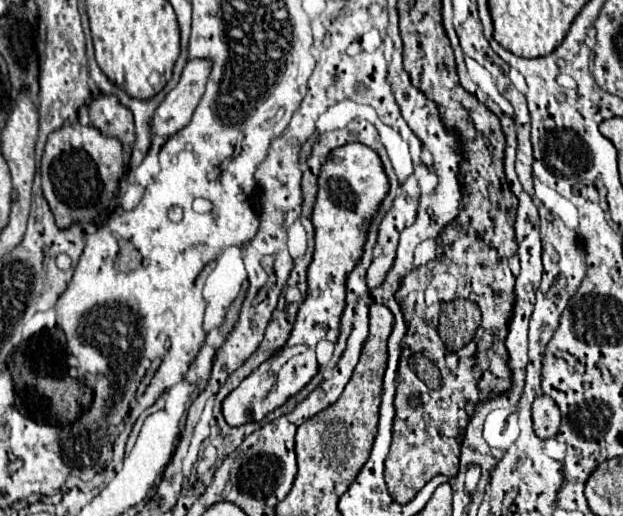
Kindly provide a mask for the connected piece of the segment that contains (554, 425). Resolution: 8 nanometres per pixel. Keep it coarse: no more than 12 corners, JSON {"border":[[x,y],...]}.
{"border":[[540,395],[532,403],[534,431],[540,439],[556,437],[560,409]]}

